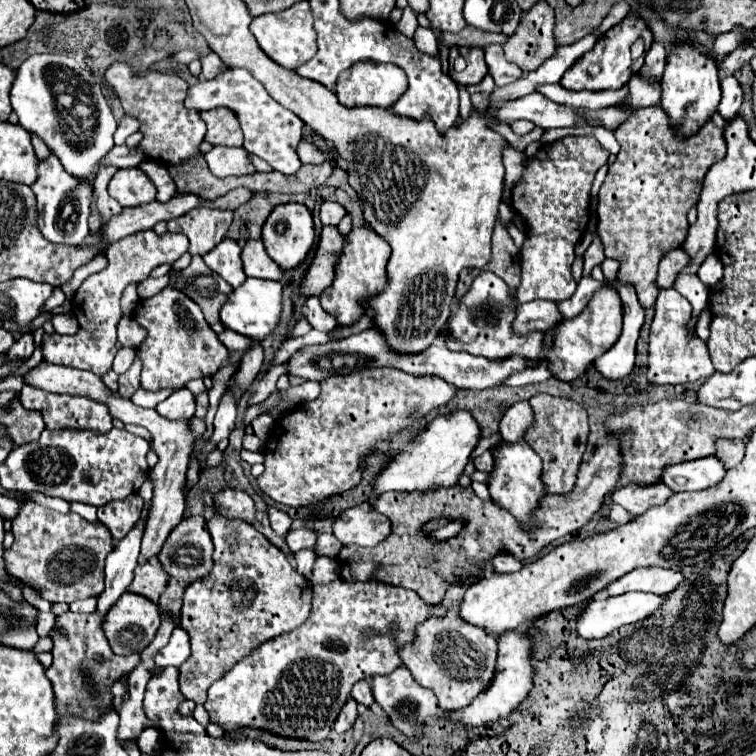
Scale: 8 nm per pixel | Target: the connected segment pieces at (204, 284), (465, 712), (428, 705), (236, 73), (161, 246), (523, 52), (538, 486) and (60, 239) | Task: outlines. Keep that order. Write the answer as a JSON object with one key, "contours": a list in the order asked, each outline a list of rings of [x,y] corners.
{"contours":[[[[201,256],[191,258],[191,264],[173,280],[173,288],[183,290],[203,308],[207,324],[219,322],[219,310],[233,290],[219,274],[205,266]]],[[[529,622],[529,628],[525,630],[525,632],[507,632],[507,634],[503,634],[503,636],[499,636],[499,658],[497,658],[497,674],[495,674],[495,678],[493,678],[493,682],[491,682],[491,686],[485,690],[485,692],[481,692],[475,700],[473,700],[473,704],[471,706],[467,706],[467,708],[463,708],[463,710],[457,710],[457,712],[449,712],[449,718],[453,720],[453,722],[457,722],[457,724],[463,724],[463,726],[467,726],[467,728],[475,728],[475,726],[487,726],[487,724],[491,724],[491,722],[495,722],[495,720],[499,720],[499,718],[507,718],[509,714],[511,714],[511,710],[515,710],[525,698],[527,698],[527,694],[529,694],[529,690],[533,688],[533,666],[531,666],[531,640],[529,640],[529,630],[531,630],[531,624],[533,622]]],[[[401,666],[399,670],[395,670],[393,674],[387,676],[375,676],[373,678],[373,698],[375,702],[385,710],[385,714],[389,716],[391,724],[403,732],[405,736],[421,736],[423,734],[423,726],[427,722],[427,718],[437,716],[437,698],[431,690],[423,688],[421,684],[415,682],[415,678],[411,678],[411,672]]],[[[227,68],[225,72],[217,74],[213,80],[199,80],[197,84],[189,86],[187,108],[195,108],[199,112],[211,110],[211,108],[231,108],[235,112],[239,126],[245,134],[243,148],[259,158],[263,158],[273,170],[279,170],[283,174],[293,174],[299,170],[301,162],[295,152],[301,136],[303,136],[303,120],[295,116],[291,110],[279,106],[263,88],[261,82],[257,82],[247,70],[243,68]]],[[[143,230],[143,232],[125,236],[123,240],[111,244],[105,250],[107,266],[101,272],[91,274],[73,294],[71,310],[73,310],[73,316],[77,316],[79,320],[79,332],[75,336],[45,333],[43,344],[41,344],[43,360],[59,362],[63,366],[71,366],[79,370],[89,370],[89,372],[95,372],[97,376],[107,374],[117,354],[117,348],[115,348],[117,322],[123,316],[119,300],[121,300],[125,286],[129,286],[131,282],[145,280],[151,274],[151,270],[157,268],[159,264],[173,264],[183,252],[187,252],[187,246],[189,246],[189,240],[183,234],[167,232],[163,236],[157,236],[153,230]]],[[[537,2],[521,20],[515,36],[503,46],[507,60],[521,70],[537,70],[557,50],[553,40],[555,14],[547,2]]],[[[503,442],[503,448],[499,452],[493,452],[495,468],[489,474],[487,486],[491,498],[505,510],[509,510],[519,522],[525,524],[525,528],[531,526],[531,512],[537,508],[539,498],[545,496],[545,488],[541,482],[541,458],[537,452],[527,444],[507,444]]],[[[51,154],[45,162],[39,162],[39,178],[31,186],[37,198],[37,226],[41,234],[51,240],[53,244],[67,244],[67,246],[79,246],[83,238],[89,234],[87,218],[89,218],[89,194],[93,188],[93,182],[77,182],[71,174],[63,170],[59,160]]]]}

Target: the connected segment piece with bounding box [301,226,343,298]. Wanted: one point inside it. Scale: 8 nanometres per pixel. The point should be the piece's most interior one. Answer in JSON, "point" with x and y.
{"point":[320,274]}

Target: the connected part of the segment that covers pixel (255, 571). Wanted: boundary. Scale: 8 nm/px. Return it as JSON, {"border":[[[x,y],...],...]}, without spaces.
{"border":[[[213,516],[207,522],[211,540],[215,546],[213,552],[213,570],[211,576],[203,576],[185,590],[187,600],[183,600],[179,626],[187,630],[191,638],[191,656],[179,668],[179,690],[187,700],[195,704],[205,704],[209,686],[229,672],[243,656],[247,656],[259,644],[275,638],[279,632],[293,630],[301,626],[311,614],[311,584],[307,578],[299,576],[297,570],[287,562],[285,554],[273,546],[261,532],[241,520],[225,520],[223,516]]]}

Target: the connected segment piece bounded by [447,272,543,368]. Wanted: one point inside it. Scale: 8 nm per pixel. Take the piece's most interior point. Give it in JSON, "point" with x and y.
{"point":[481,325]}

